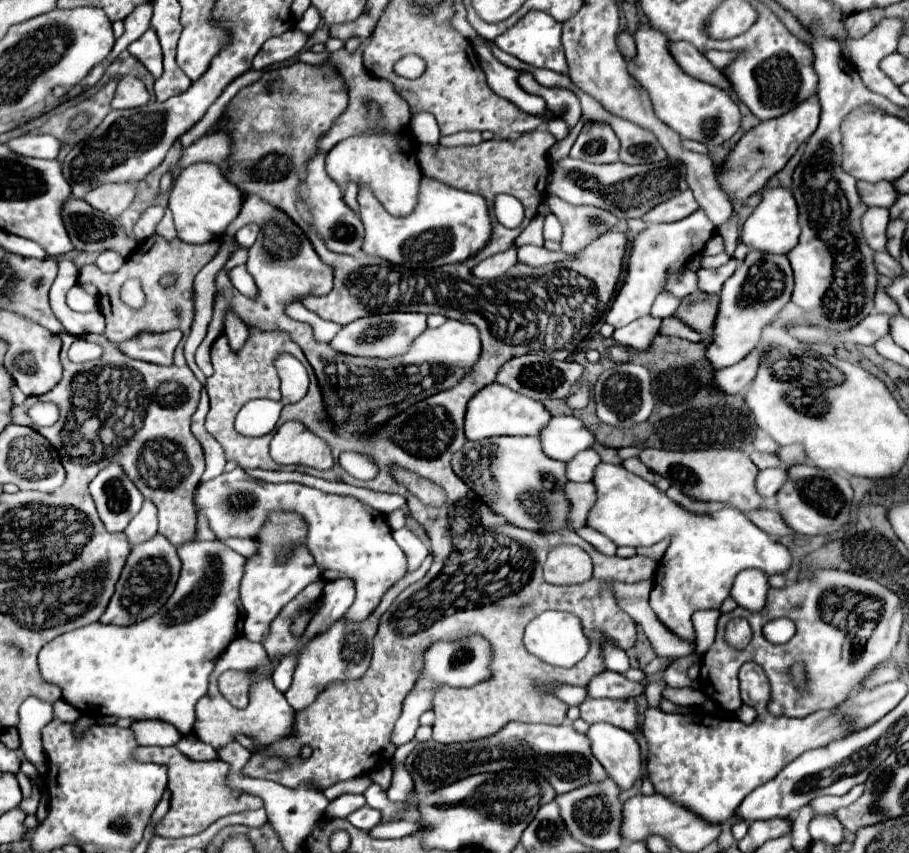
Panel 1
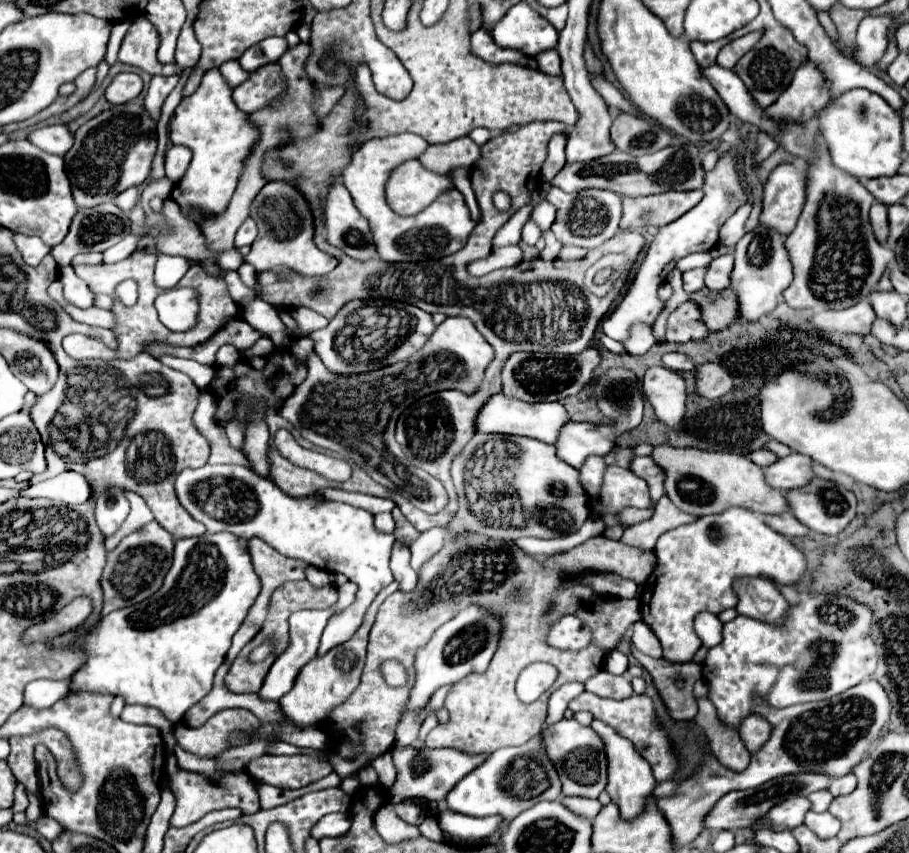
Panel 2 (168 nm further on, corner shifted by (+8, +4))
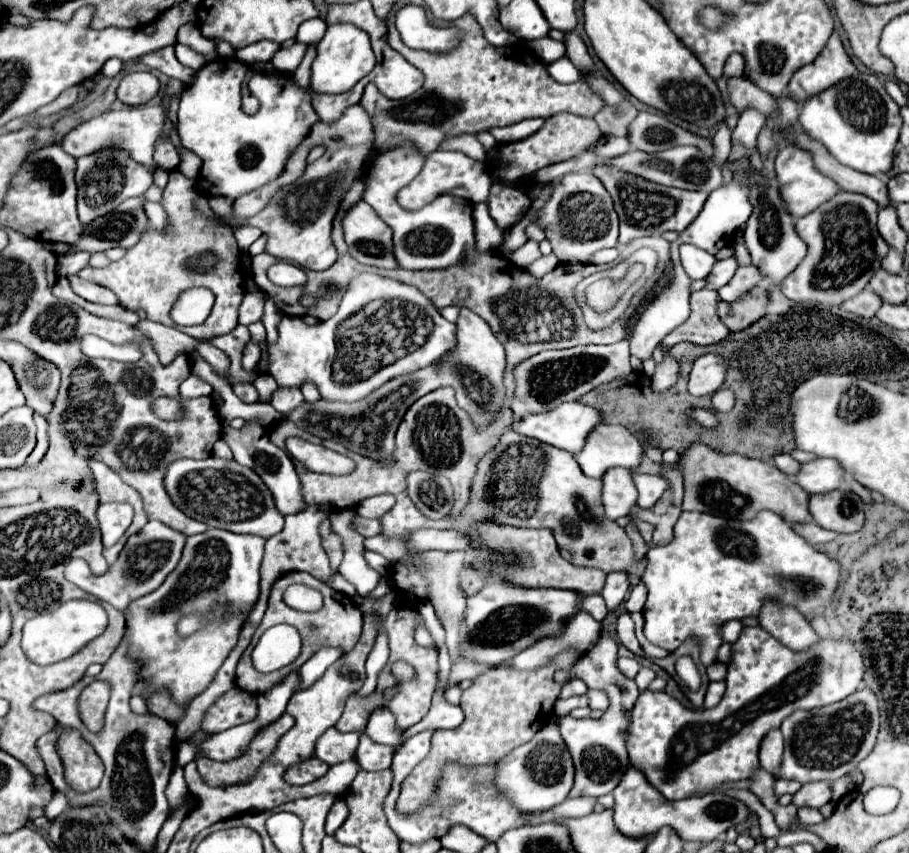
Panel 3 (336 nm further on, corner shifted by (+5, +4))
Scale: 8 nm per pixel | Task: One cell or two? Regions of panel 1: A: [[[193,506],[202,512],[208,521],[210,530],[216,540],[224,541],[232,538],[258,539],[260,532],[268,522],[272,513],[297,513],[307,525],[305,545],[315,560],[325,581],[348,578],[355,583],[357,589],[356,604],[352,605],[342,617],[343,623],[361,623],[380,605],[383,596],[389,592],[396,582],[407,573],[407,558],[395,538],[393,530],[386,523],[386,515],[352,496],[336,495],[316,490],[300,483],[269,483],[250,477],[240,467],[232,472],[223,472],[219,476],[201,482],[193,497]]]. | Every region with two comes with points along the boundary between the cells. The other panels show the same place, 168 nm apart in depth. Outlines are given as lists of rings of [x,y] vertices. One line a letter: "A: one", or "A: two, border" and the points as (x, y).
A: one

